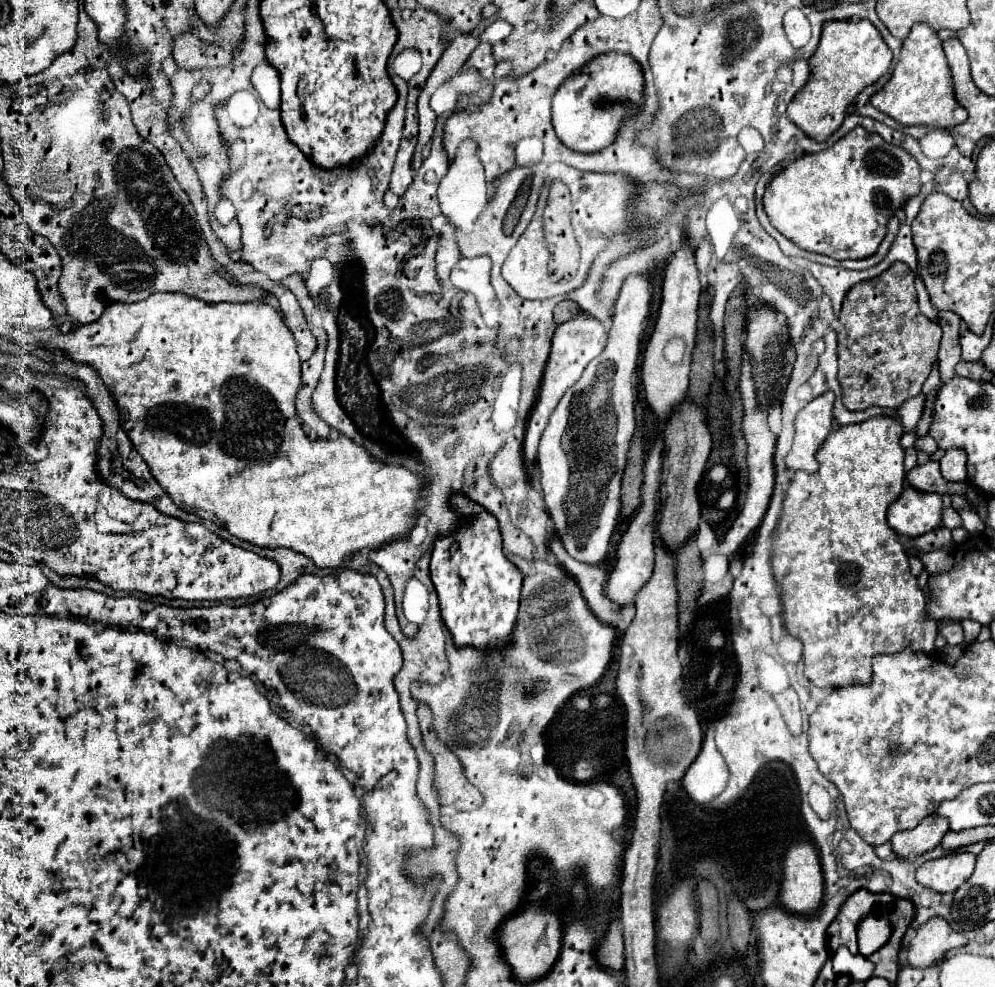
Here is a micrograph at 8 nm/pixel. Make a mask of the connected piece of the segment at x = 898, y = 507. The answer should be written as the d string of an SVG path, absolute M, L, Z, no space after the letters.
M905 487L889 505L887 523L903 537L919 537L941 525L941 497L937 493Z

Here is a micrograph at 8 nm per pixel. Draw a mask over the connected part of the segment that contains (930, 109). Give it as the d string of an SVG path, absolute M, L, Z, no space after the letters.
M915 23L911 27L889 83L877 91L869 103L905 127L929 125L937 129L953 129L967 119L967 111L953 97L951 71L941 49L941 41L927 23Z

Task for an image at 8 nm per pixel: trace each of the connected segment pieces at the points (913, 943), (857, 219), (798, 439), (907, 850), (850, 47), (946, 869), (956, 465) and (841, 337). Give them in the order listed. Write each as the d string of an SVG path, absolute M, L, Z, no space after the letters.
M931 917L923 923L907 945L907 963L913 967L929 967L945 957L953 947L963 947L967 939L953 931L943 917Z
M863 127L851 129L833 147L819 153L805 153L787 163L765 187L763 209L771 225L789 237L797 247L833 259L863 259L875 253L885 237L887 221L895 215L903 203L917 195L921 187L919 165L905 149L883 141L875 133L867 133Z
M823 393L817 399L809 401L795 419L795 439L793 449L785 455L785 465L791 471L817 471L815 451L831 433L833 427L833 393Z
M929 815L915 829L899 831L891 837L893 853L901 859L907 855L923 855L935 849L947 831L949 831L947 819L943 819L941 815Z
M825 21L821 41L809 59L809 81L795 93L787 105L789 119L815 141L825 141L839 129L849 105L857 93L875 83L891 65L891 51L881 39L881 33L869 21Z
M951 853L921 865L917 871L917 881L937 893L949 893L969 879L973 867L975 867L973 853Z
M947 449L945 455L941 457L939 465L941 465L941 473L949 483L965 483L967 481L967 473L965 473L965 461L967 455L959 449Z
M897 261L879 277L853 285L843 299L843 307L839 311L839 323L843 325L843 329L837 331L837 357L839 357L837 379L843 391L841 401L849 411L861 411L871 405L897 409L905 399L917 397L921 393L923 383L929 377L931 363L935 361L939 351L941 327L929 321L919 311L917 293L913 287L913 275L905 263Z

